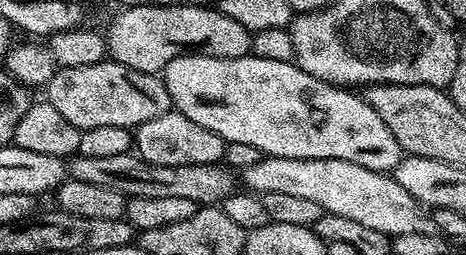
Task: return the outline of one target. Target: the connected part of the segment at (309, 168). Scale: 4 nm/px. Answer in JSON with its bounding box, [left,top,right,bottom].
[242,156,437,238]

